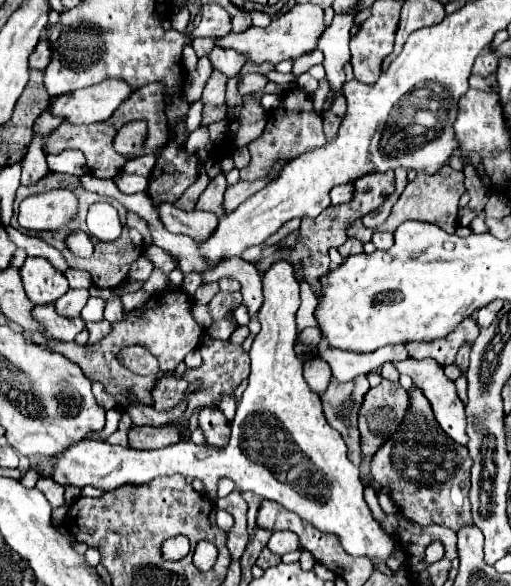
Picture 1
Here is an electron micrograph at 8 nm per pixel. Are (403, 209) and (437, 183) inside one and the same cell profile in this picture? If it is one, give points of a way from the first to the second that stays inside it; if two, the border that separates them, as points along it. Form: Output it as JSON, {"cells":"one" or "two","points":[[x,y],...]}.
{"cells":"one","points":[[420,200]]}

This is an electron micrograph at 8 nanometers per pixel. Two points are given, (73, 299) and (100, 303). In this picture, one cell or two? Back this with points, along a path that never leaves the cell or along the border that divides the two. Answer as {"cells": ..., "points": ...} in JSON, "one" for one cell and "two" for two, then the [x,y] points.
{"cells":"two","points":[[80,317],[80,312],[82,311],[82,308],[84,308],[86,302],[89,300],[90,297]]}

